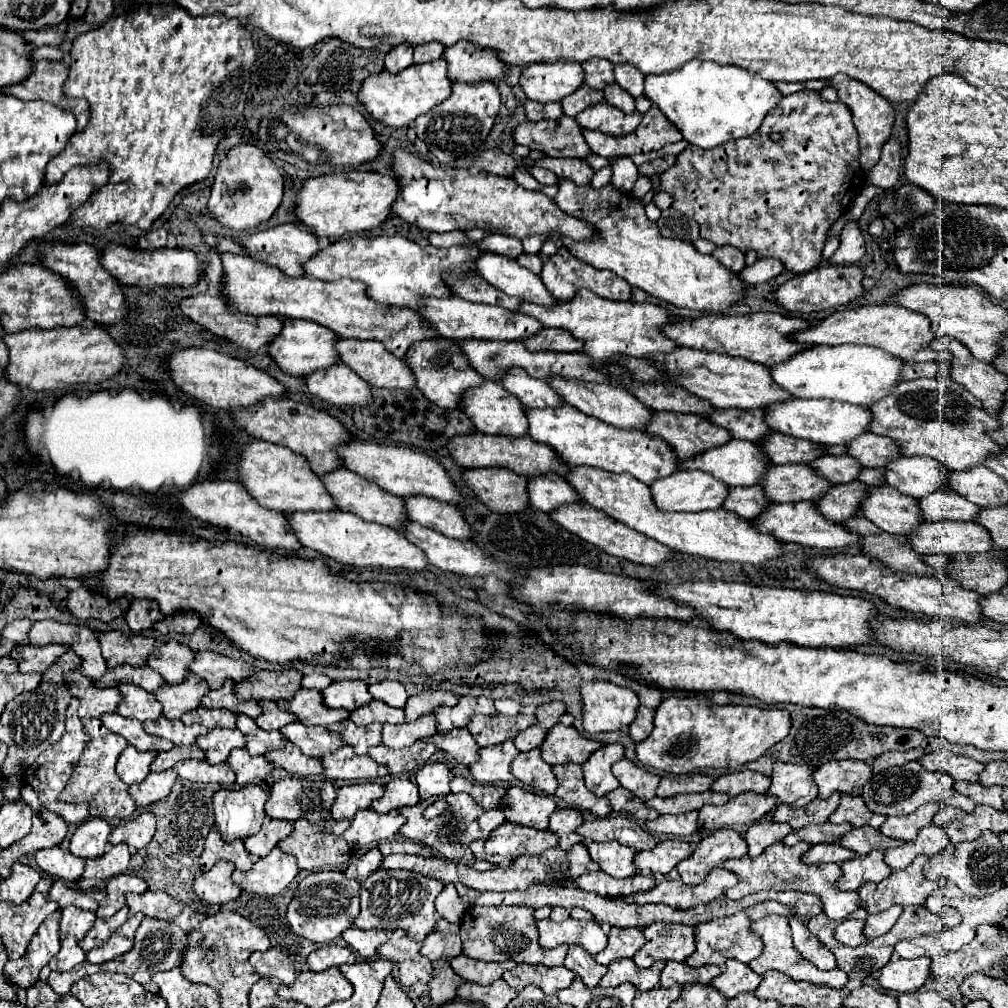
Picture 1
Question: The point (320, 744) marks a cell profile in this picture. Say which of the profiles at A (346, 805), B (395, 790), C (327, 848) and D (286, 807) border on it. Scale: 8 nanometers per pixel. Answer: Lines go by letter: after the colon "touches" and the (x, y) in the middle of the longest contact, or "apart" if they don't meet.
A: apart
B: apart
C: apart
D: apart

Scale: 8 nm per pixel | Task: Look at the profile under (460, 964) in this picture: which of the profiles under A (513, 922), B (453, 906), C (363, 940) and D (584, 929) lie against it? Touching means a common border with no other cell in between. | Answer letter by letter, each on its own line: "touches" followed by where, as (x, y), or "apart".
A: touches (489, 961)
B: apart
C: apart
D: apart

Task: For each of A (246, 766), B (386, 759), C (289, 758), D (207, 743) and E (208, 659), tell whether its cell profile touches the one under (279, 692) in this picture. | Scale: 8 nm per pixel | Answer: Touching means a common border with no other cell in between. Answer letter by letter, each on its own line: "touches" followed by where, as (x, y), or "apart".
A: apart
B: apart
C: apart
D: apart
E: touches (247, 676)

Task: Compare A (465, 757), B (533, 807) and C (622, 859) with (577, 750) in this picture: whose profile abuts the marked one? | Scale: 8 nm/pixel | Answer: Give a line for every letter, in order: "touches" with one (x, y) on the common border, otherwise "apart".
A: apart
B: apart
C: apart

